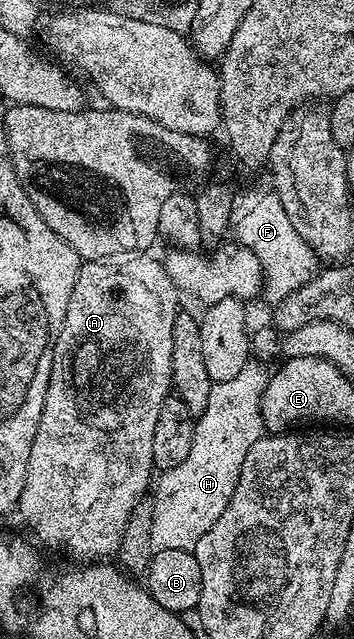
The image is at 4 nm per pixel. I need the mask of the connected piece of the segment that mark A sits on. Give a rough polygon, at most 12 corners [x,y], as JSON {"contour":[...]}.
{"contour":[[86,260],[16,511],[116,553],[155,476],[179,293]]}

